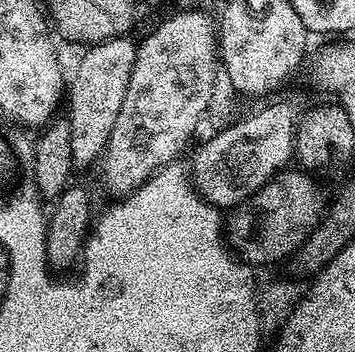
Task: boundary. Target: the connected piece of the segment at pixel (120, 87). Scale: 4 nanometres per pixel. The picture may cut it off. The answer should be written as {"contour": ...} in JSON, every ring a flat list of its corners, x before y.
{"contour":[[129,35,117,36,99,44,91,44,85,49,82,61,74,72,74,77,68,80,68,104,70,113,68,119,72,130,72,162,75,169,82,170,90,163,97,161,108,146,108,138,112,138,112,126,116,126,116,117,120,115,120,106,124,103,124,94,128,90,128,78,132,78,132,66,136,66,138,44,130,41]]}

